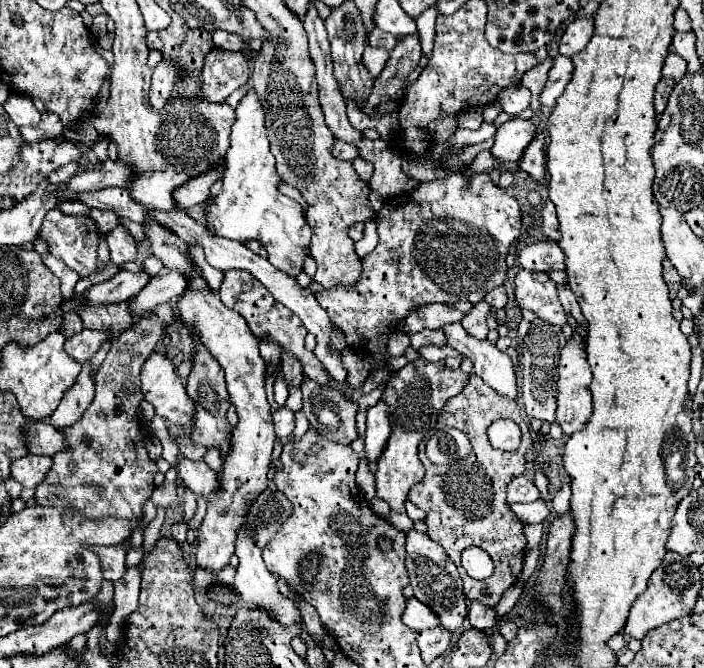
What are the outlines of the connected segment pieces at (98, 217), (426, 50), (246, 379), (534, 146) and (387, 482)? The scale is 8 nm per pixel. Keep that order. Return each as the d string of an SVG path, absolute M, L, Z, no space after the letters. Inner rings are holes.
M93 208L89 216L95 220L95 224L97 224L99 232L103 232L103 234L107 234L109 230L113 230L113 228L119 224L117 216L115 216L113 212L109 212L109 210L99 210L99 208Z
M431 6L425 14L421 14L417 18L417 32L421 38L421 46L423 46L423 54L429 56L431 48L433 48L433 28L435 28L435 18L437 18L437 6Z
M153 218L145 220L145 236L151 244L153 256L163 262L165 268L173 268L187 276L189 284L179 302L175 304L175 310L179 314L179 322L197 338L197 344L207 348L209 354L221 364L227 380L227 392L231 396L231 404L237 408L239 424L233 432L233 448L229 456L223 462L223 474L221 474L221 492L217 496L211 496L207 504L205 520L199 526L199 538L197 538L197 566L205 568L211 574L219 574L221 568L229 564L229 558L235 552L235 538L237 528L243 524L243 518L247 514L247 508L251 500L257 498L259 492L267 486L267 472L271 468L271 452L275 442L273 432L273 420L269 402L265 396L265 360L259 354L259 340L249 330L245 318L223 306L217 292L213 292L207 284L207 280L201 276L201 270L193 264L189 256L189 246L175 236L169 228L155 222Z
M537 130L535 138L525 148L525 152L523 152L521 160L519 160L521 170L529 172L539 182L543 182L543 178L545 178L545 150L543 150L543 142L545 142L545 136L543 136L541 130Z
M417 358L401 370L397 370L387 386L383 388L381 400L387 402L391 420L391 436L377 460L375 472L375 494L385 500L393 512L405 512L405 498L409 490L423 478L425 468L417 458L417 446L423 440L423 430L433 430L437 424L439 408L465 386L467 374L461 370L447 370L443 362L427 362Z

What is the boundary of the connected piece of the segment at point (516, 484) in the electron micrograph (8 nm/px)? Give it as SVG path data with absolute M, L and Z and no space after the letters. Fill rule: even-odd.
M517 476L507 484L507 502L535 502L539 498L537 486L527 476Z

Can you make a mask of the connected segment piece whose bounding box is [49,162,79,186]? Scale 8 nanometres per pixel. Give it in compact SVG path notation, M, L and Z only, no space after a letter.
M73 162L73 164L61 166L57 172L51 172L51 174L49 174L51 184L55 184L55 186L59 186L59 184L67 184L67 182L69 182L69 178L77 174L77 168L79 168L79 164L77 164L77 162Z

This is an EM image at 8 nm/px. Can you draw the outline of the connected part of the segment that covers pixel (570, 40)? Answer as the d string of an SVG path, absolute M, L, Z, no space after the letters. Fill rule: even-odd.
M581 18L571 24L567 24L561 40L559 40L559 54L563 56L573 56L589 44L593 36L593 20L591 18Z

